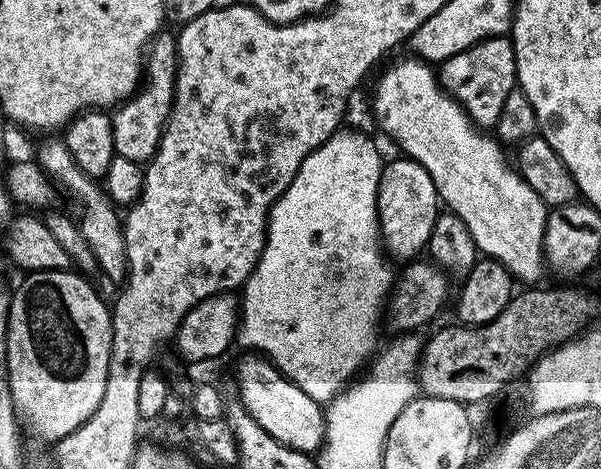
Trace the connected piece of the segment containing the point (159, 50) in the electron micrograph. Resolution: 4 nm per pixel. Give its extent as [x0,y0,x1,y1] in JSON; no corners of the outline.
[112,29,177,164]

